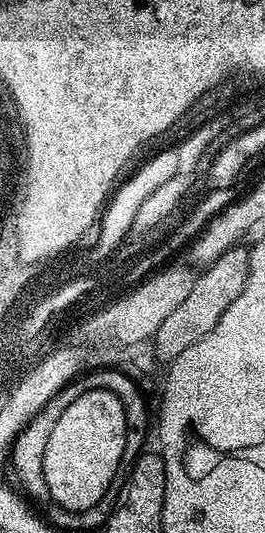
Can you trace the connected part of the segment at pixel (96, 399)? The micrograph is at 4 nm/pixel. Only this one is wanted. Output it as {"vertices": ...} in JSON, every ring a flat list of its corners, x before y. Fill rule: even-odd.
{"vertices":[[89,389,82,393,52,427,44,447,44,483,49,500,73,513,84,512,99,503,116,469,125,447,125,411,120,399,110,390]]}

